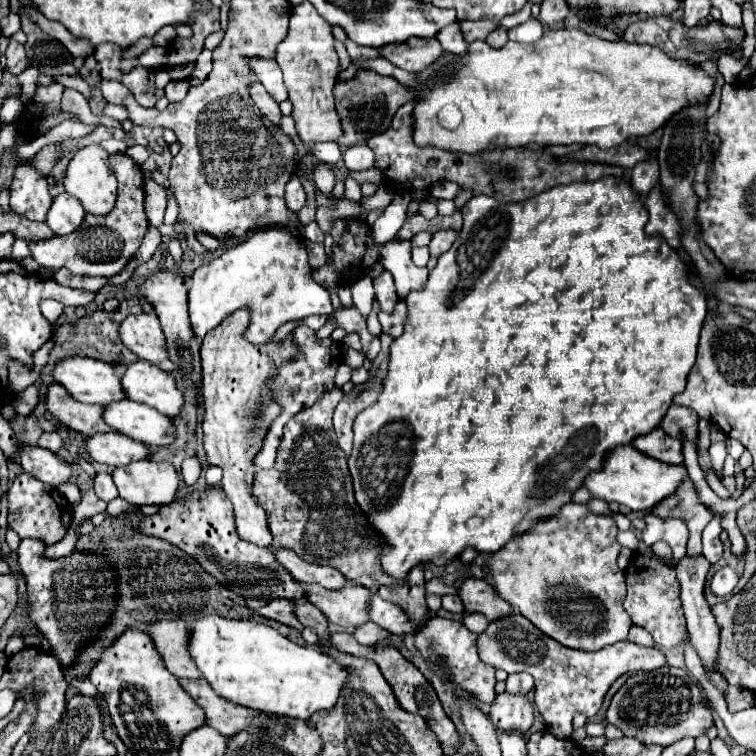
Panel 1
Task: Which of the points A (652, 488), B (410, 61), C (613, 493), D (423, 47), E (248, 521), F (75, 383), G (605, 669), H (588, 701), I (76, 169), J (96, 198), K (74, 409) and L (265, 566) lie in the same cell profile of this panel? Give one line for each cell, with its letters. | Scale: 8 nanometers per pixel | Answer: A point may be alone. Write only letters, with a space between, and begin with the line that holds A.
A C
B D
E
F
G H
I J
K
L

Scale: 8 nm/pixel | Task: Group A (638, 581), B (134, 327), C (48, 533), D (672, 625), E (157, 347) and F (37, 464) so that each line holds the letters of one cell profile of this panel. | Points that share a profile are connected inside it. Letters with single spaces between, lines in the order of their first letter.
A D
B E
C
F

